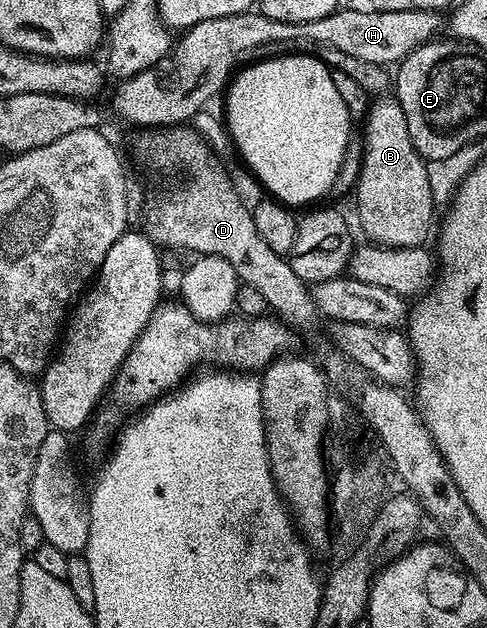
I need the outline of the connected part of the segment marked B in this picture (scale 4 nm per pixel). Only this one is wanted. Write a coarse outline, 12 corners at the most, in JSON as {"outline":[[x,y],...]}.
{"outline":[[380,97],[364,123],[356,215],[373,244],[423,247],[429,164],[406,113]]}

